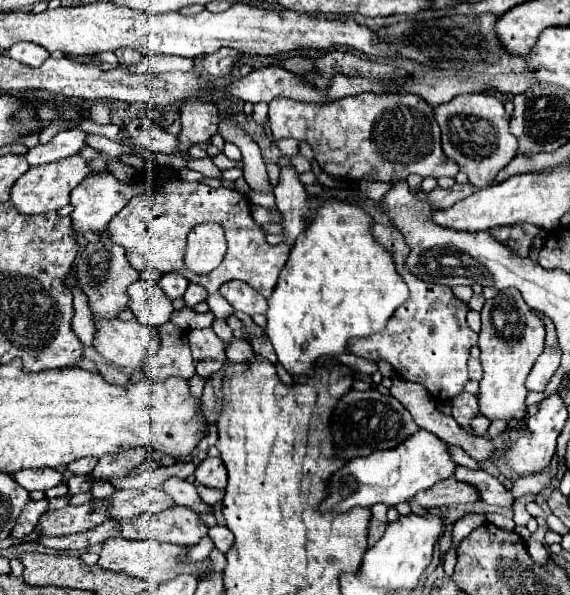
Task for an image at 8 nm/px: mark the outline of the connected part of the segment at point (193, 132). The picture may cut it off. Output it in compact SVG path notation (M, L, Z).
M187 99L181 107L179 149L189 151L191 145L209 141L209 137L217 131L217 123L219 123L219 111L213 101Z

